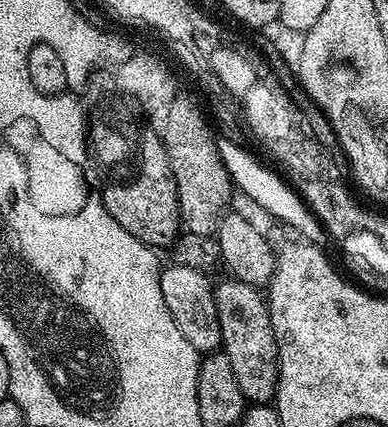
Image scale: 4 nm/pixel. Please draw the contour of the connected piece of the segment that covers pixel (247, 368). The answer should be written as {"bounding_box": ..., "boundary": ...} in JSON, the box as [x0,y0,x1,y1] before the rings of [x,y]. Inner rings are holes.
{"bounding_box":[215,276,280,404],"boundary":[[[231,276],[215,287],[218,320],[222,328],[222,353],[230,356],[234,380],[242,388],[242,396],[252,404],[268,404],[276,397],[280,379],[280,353],[272,331],[268,299],[257,287]]]}

